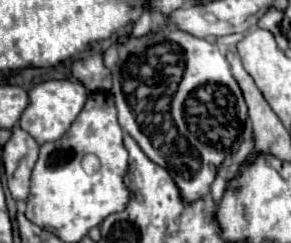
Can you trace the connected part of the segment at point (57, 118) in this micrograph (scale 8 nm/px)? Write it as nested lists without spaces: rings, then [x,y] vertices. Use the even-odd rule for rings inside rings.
[[[51,79],[43,81],[29,91],[29,107],[23,111],[19,127],[25,129],[39,145],[47,141],[57,141],[65,135],[73,119],[81,113],[87,101],[87,89],[81,83],[73,83],[69,79]]]

